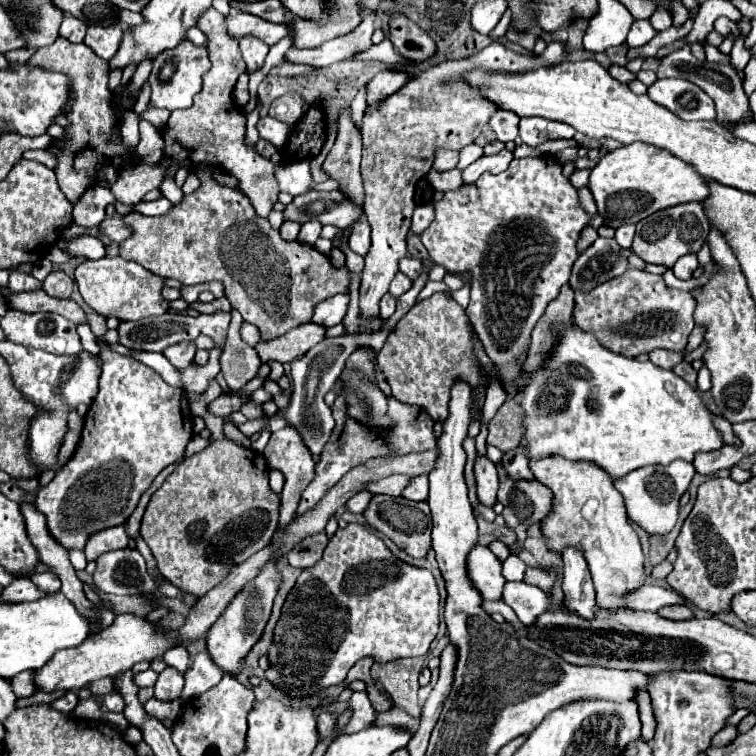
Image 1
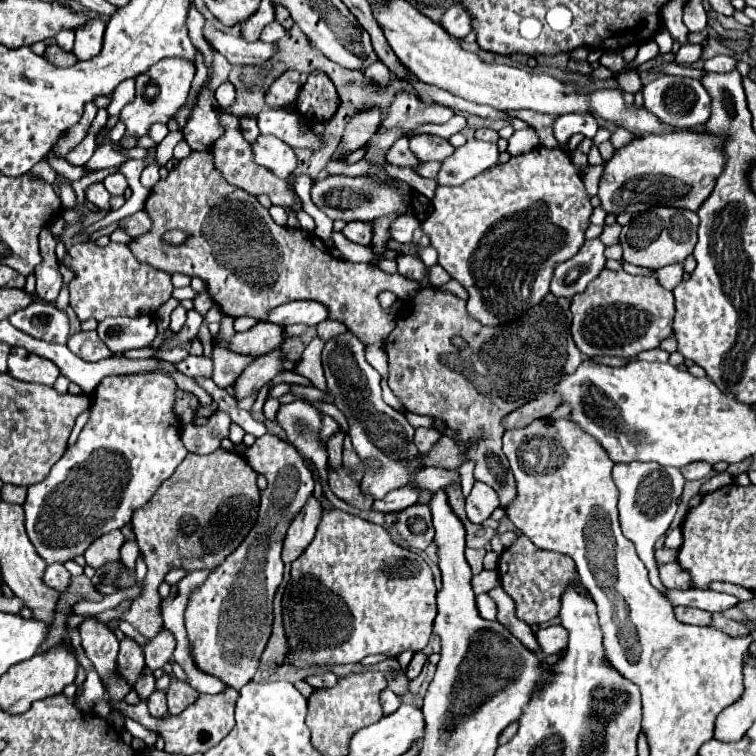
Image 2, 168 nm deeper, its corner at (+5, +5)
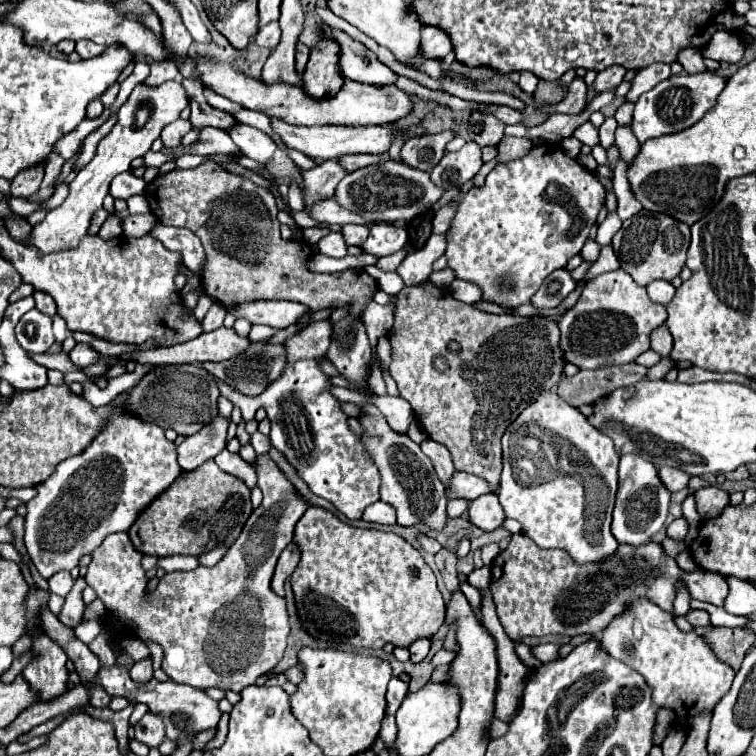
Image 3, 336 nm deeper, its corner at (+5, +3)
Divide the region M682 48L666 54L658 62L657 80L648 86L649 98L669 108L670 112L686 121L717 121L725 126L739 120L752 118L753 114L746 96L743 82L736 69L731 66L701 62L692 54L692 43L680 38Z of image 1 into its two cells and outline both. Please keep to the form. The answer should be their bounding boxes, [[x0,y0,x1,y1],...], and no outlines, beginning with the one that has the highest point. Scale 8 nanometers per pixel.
[[655,37,753,126],[648,78,716,121]]

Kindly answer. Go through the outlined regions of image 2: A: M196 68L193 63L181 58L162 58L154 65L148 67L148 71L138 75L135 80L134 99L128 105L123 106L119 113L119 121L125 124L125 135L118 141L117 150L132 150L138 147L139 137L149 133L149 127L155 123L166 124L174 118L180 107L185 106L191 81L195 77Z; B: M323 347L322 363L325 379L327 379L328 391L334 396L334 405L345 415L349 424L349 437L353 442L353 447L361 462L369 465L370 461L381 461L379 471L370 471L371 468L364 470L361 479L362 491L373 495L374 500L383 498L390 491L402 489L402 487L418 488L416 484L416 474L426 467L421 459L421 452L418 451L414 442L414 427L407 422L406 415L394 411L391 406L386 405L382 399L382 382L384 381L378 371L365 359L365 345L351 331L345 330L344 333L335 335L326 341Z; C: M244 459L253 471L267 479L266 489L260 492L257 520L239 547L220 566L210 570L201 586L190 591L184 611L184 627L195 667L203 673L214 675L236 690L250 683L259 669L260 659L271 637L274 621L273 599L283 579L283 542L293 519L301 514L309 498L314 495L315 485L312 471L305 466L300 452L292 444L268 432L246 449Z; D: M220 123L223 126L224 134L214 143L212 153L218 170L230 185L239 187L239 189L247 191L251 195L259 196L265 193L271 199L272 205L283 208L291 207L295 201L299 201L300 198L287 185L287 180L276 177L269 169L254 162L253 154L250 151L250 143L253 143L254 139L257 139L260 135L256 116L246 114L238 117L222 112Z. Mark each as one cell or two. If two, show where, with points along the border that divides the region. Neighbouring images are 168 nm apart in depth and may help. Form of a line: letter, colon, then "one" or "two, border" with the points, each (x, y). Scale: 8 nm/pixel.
A: one
B: one
C: one
D: two, border (239, 117), (240, 133), (249, 143)

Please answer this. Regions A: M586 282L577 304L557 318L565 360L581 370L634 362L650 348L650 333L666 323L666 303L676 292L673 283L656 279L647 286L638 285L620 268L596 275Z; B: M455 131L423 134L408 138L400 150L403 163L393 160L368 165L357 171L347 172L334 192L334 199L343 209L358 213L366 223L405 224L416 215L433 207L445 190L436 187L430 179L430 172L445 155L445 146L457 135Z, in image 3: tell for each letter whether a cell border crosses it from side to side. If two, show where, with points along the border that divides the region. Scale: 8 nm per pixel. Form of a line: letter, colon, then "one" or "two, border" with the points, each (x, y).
A: two, border (646, 286), (648, 297), (655, 302), (665, 305)
B: two, border (403, 163), (416, 168), (429, 172)

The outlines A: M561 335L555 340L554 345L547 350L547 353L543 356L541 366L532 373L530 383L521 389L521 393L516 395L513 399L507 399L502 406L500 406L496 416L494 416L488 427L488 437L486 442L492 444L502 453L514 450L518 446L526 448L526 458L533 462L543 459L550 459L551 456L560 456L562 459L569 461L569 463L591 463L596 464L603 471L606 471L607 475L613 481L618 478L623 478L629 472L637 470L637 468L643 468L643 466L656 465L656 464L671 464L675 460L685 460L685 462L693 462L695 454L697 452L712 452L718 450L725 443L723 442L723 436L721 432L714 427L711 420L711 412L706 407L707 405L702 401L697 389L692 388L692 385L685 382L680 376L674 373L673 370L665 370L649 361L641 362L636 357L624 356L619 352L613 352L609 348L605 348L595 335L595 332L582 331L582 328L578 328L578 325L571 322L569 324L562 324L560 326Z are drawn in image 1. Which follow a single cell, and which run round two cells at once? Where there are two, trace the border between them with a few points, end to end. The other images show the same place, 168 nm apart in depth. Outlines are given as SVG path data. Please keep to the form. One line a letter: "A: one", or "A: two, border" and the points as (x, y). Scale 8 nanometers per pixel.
A: two, border (519, 395), (518, 405), (522, 411), (519, 426), (522, 433), (518, 445)

